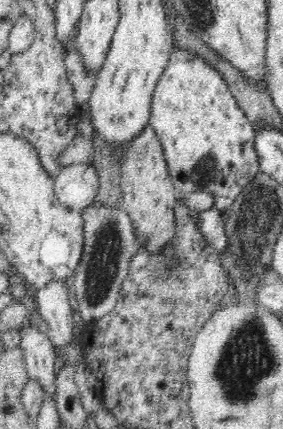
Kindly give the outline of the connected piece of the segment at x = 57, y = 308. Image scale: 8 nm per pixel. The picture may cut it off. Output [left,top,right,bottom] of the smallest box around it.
[35,280,75,348]

